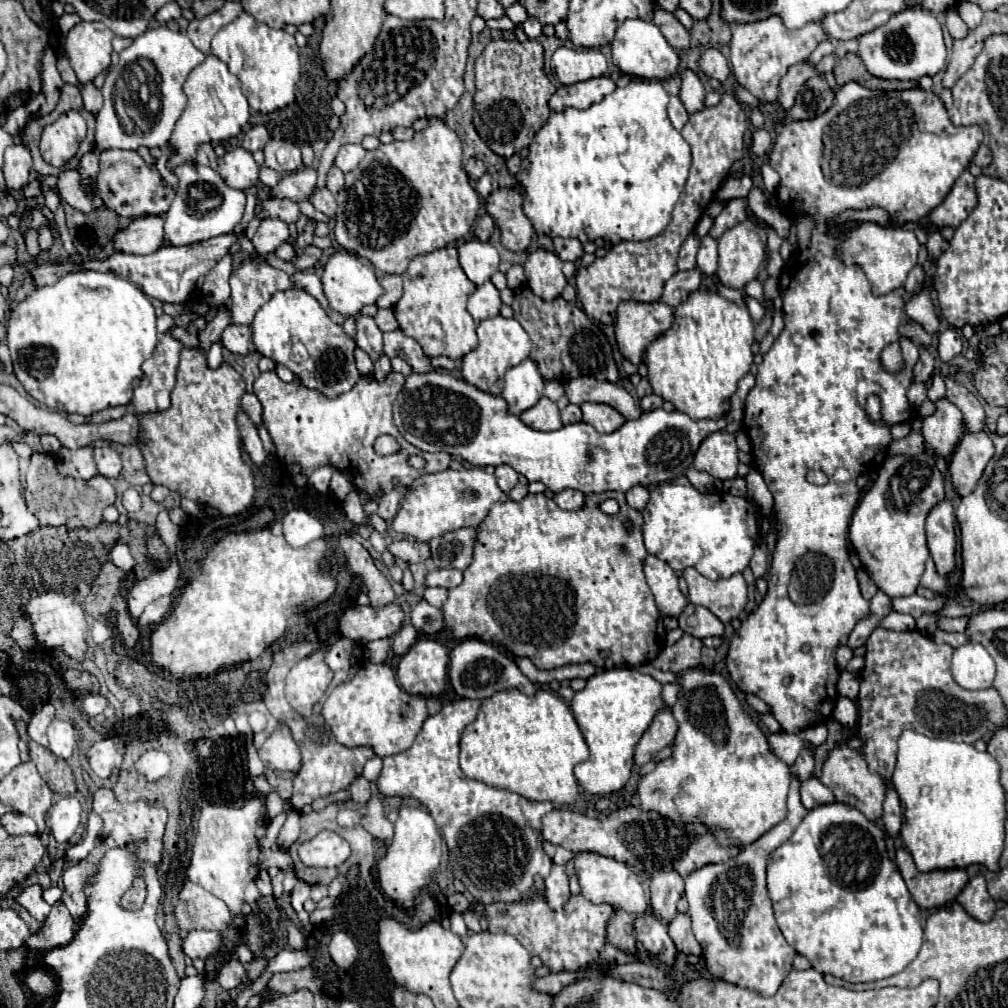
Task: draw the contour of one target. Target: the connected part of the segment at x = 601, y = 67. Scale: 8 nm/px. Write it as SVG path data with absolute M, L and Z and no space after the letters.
M558 47L552 55L552 73L562 85L606 75L606 57L598 49Z

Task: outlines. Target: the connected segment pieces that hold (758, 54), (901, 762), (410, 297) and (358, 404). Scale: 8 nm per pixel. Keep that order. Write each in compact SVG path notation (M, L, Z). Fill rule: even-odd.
M768 17L756 23L738 23L732 25L732 41L730 41L730 67L736 81L746 87L758 101L774 103L778 97L778 83L786 75L788 67L806 61L810 53L818 47L820 41L828 39L822 25L808 23L796 31L784 27L780 17Z
M908 729L898 739L898 763L892 783L904 807L904 825L900 837L920 871L968 867L972 863L986 865L990 871L1000 869L998 859L1004 849L1006 793L1000 785L1000 767L996 761L992 761L992 757L988 757L988 753L980 753L968 743L930 739Z
M454 245L416 257L402 273L402 281L404 295L394 307L396 319L400 329L408 337L416 339L428 357L444 355L450 359L462 359L466 353L476 349L476 325L472 315L466 311L466 301L470 293L474 293L476 285L462 271Z
M266 371L254 383L254 393L264 407L264 427L276 445L278 457L286 463L298 463L304 475L310 475L322 465L332 465L370 499L376 499L378 493L388 493L398 485L410 487L424 473L444 471L452 463L452 455L448 453L426 453L404 441L392 417L392 405L402 389L404 375L396 371L390 371L384 381L360 375L358 383L348 393L342 393L334 399L316 389L304 387L298 375L294 375L294 381L284 383L276 371ZM380 435L396 437L402 449L388 457L376 455L374 441ZM410 455L422 455L426 459L426 467L422 471L410 467Z

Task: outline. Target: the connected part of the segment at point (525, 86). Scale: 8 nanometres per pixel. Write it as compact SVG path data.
M498 39L498 41L490 41L486 45L486 49L482 51L482 55L476 59L476 93L474 93L474 125L478 135L486 141L486 145L502 155L502 157L512 157L514 151L520 153L524 147L530 145L532 137L536 135L536 131L546 123L550 109L548 109L548 97L552 95L552 91L556 91L552 87L552 83L548 81L544 69L542 69L542 57L544 57L544 49L540 43L536 41L506 41L506 39Z

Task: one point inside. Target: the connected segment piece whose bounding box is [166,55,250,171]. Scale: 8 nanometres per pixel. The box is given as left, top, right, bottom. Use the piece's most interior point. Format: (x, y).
(217, 109)

